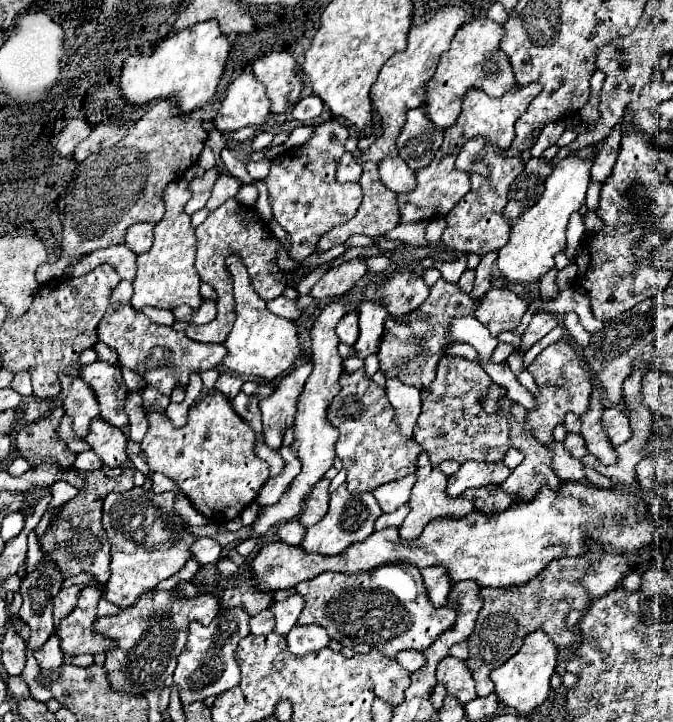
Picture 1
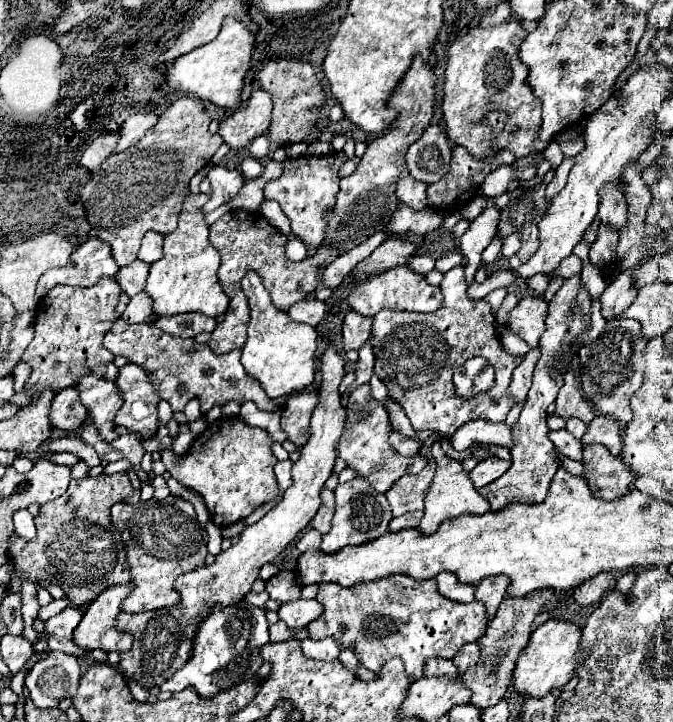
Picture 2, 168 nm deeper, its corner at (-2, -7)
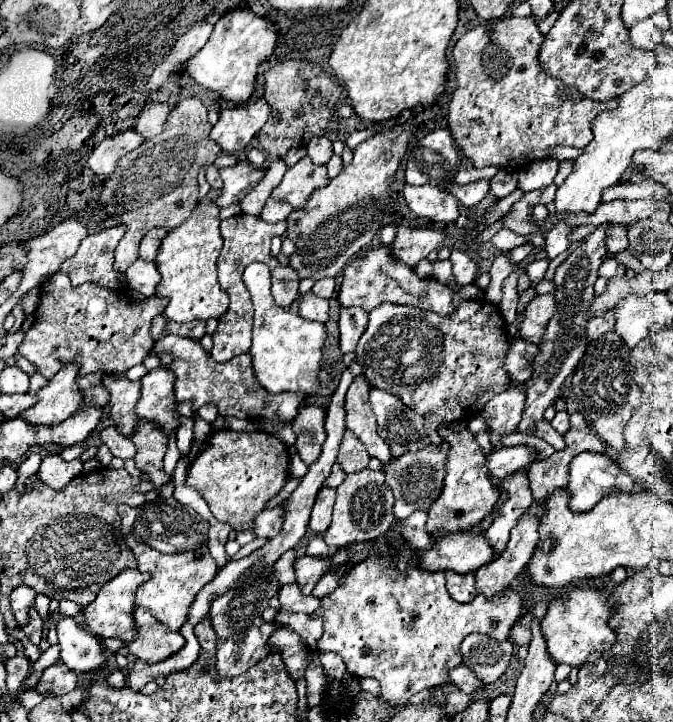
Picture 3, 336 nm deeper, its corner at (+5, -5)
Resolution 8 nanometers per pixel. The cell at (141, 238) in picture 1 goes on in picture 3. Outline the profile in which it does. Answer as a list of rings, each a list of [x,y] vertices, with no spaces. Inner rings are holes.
[[[150,229],[146,235],[144,235],[144,239],[142,239],[142,243],[140,243],[140,259],[144,259],[144,261],[154,261],[154,257],[158,255],[158,249],[160,249],[160,243],[162,243],[162,239],[166,237],[166,229]]]

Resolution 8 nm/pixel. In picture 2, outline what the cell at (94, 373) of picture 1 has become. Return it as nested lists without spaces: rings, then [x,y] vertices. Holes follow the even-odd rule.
[[[127,363],[125,367],[119,369],[115,387],[123,399],[123,405],[115,415],[115,425],[121,425],[135,435],[151,437],[155,435],[159,423],[157,419],[159,397],[145,377],[147,377],[145,371],[133,363]]]

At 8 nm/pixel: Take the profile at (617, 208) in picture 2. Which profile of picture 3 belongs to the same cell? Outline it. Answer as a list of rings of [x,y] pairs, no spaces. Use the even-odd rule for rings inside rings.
[[[612,225],[608,229],[608,237],[606,237],[606,247],[610,251],[610,255],[616,255],[620,251],[624,251],[628,245],[628,237],[626,237],[626,227],[622,225]]]

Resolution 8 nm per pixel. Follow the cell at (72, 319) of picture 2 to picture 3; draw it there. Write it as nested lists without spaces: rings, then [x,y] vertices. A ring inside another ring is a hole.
[[[64,273],[52,275],[40,287],[40,295],[42,299],[34,313],[34,325],[20,345],[20,355],[36,363],[38,373],[48,379],[68,363],[80,363],[80,375],[96,371],[120,375],[140,365],[150,353],[150,345],[154,345],[150,337],[152,319],[166,307],[162,297],[134,301],[124,289],[106,289],[90,283],[74,287]]]

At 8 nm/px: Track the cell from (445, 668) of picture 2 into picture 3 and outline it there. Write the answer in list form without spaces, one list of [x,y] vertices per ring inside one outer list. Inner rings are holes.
[[[460,665],[454,671],[450,671],[450,683],[454,683],[456,687],[460,687],[460,691],[464,691],[464,693],[474,693],[480,687],[484,687],[484,683],[468,667],[464,667],[464,665]]]

